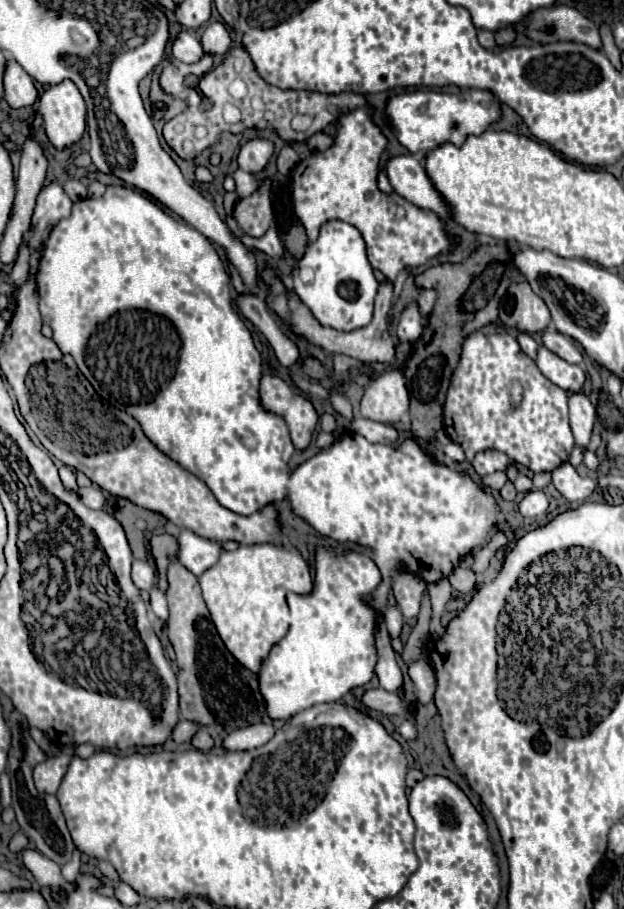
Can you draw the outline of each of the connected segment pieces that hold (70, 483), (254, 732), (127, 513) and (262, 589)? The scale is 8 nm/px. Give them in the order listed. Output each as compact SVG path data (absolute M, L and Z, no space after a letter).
M60 466L60 478L62 478L62 482L64 482L64 486L68 488L68 490L72 490L72 492L76 492L78 490L78 486L76 486L76 474L74 474L74 470L70 470L68 466Z
M254 724L250 728L240 728L232 734L226 736L224 740L224 748L226 750L250 750L250 748L258 748L262 744L266 744L272 736L274 736L276 728L274 724Z
M106 496L106 508L122 524L134 558L146 560L148 558L148 548L146 548L144 532L146 532L148 526L146 526L146 520L144 520L144 512L148 512L148 510L132 504L130 500L114 498L114 496Z
M254 544L238 546L234 552L222 552L220 560L200 576L200 588L208 604L212 622L226 644L228 652L254 674L260 672L274 644L278 644L290 628L290 610L286 594L310 594L310 568L292 546Z

